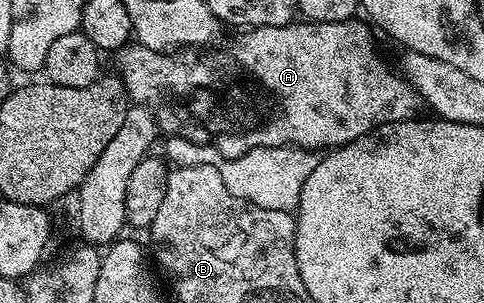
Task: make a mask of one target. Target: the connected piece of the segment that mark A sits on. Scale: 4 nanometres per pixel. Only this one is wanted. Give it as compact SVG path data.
M356 17L328 23L292 21L280 27L252 27L236 34L239 36L224 47L183 49L178 53L154 51L135 41L119 48L114 70L123 80L128 100L148 107L164 136L206 143L229 159L258 147L306 147L318 152L319 147L341 147L386 123L400 123L420 114L418 93L408 79L379 56L374 34L362 18Z

